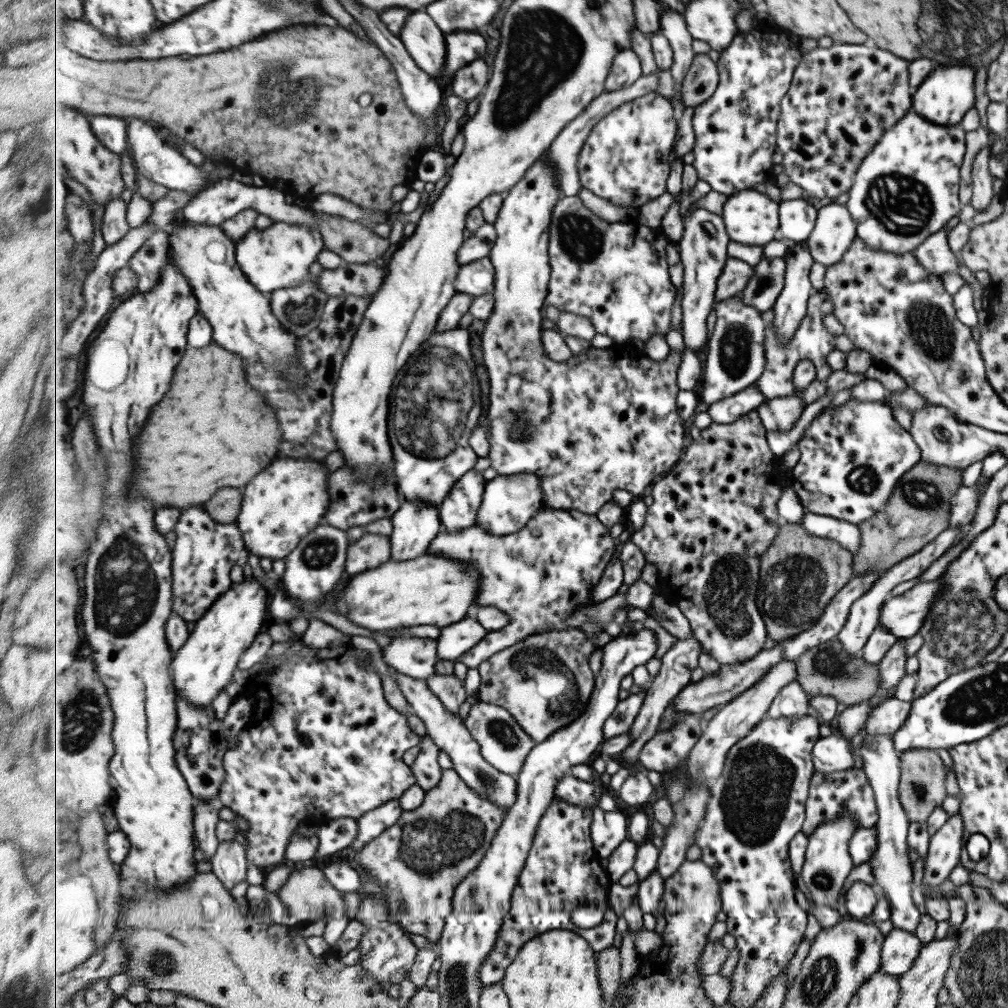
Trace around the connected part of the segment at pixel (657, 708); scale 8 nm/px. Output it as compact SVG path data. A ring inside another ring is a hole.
M697 637L690 639L677 639L674 645L660 658L663 662L659 676L652 678L649 683L647 697L645 697L644 705L641 713L635 719L635 724L631 727L632 743L627 750L621 752L623 759L627 761L629 771L637 770L641 766L640 754L642 748L657 733L659 733L659 724L661 724L661 714L667 710L667 706L672 702L687 686L692 684L692 675L695 669L699 667L699 658L703 654L702 642Z

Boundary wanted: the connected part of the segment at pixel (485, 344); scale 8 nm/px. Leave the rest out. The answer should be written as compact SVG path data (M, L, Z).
M543 156L536 165L525 174L525 178L513 189L509 190L503 208L500 211L494 225L497 230L497 241L489 258L496 268L496 281L494 288L495 311L491 319L487 320L485 330L482 331L482 352L484 363L490 374L490 399L491 406L483 418L483 422L490 430L491 452L489 457L492 460L493 468L497 469L500 475L519 473L535 473L542 482L544 488L545 507L553 509L580 510L585 514L597 514L608 502L613 500L613 493L616 490L627 490L635 496L643 494L647 490L647 484L655 483L663 472L671 471L680 461L681 454L685 450L685 421L677 412L677 394L679 394L678 372L683 362L684 351L671 351L662 361L656 362L642 354L638 349L628 348L624 345L614 343L607 348L591 347L587 356L569 358L565 362L555 362L548 357L543 342L543 308L547 305L546 296L549 294L549 283L552 277L551 262L549 254L550 230L552 226L553 210L556 209L562 196L561 188L557 184L557 170L553 163Z

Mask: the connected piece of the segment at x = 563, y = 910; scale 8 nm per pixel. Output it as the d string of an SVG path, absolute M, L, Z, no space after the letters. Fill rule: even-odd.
M560 797L549 805L548 811L541 818L533 848L529 851L525 868L521 871L520 881L514 890L512 909L505 915L505 924L492 953L481 965L480 981L483 986L502 982L525 943L548 931L560 929L575 932L588 939L597 953L613 947L618 917L608 909L607 903L613 880L609 870L599 865L591 840L591 822L593 809L589 807L571 804ZM584 906L606 910L604 921L593 930L585 930L573 922L573 911Z

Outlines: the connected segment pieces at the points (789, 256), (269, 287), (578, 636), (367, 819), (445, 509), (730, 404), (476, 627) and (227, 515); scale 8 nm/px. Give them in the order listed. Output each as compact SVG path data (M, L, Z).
M807 242L794 244L784 258L787 261L786 285L772 313L778 338L791 342L807 315L809 300L815 291L809 280L814 260Z
M276 221L262 231L253 228L245 239L241 239L236 244L236 259L249 280L262 293L272 293L304 283L309 276L310 266L323 248L326 247L321 231L309 229L308 226Z
M581 629L551 631L526 638L517 643L517 646L505 648L479 666L482 684L477 699L505 708L535 742L545 742L552 734L573 725L589 709L596 688L596 678L589 666L589 660L595 654L596 647L588 634Z
M399 799L370 810L363 817L358 818L359 832L350 847L358 853L367 842L371 842L375 837L383 834L387 828L393 826L403 813Z
M471 469L453 485L449 496L440 506L443 528L455 532L478 524L478 512L487 483L482 473Z
M753 384L740 393L735 393L729 398L709 406L707 411L716 423L733 424L745 413L758 410L761 403L767 400L768 398L762 393L762 390Z
M465 617L461 622L440 629L438 639L439 659L457 661L475 649L490 632L477 618Z
M237 488L219 489L203 506L220 523L235 524L241 514L244 491Z

